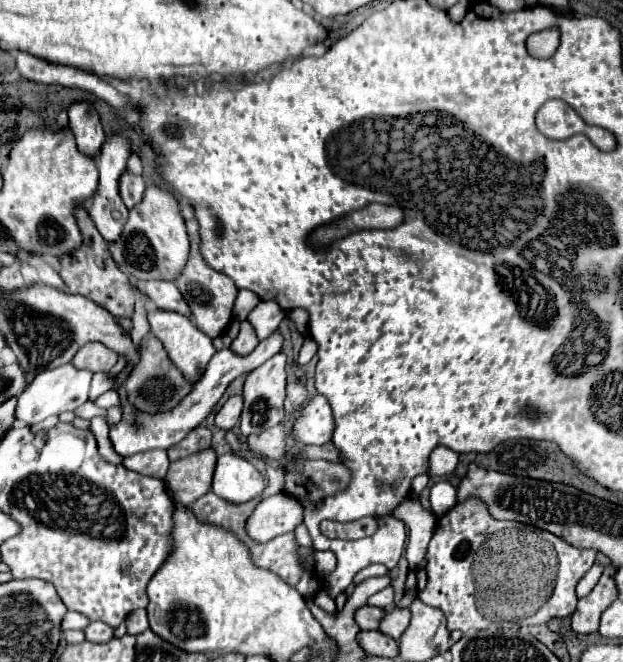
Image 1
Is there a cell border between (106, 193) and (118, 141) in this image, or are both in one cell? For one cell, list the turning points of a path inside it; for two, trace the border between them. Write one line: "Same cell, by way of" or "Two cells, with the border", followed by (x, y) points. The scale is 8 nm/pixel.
Same cell, by way of (112, 172)

